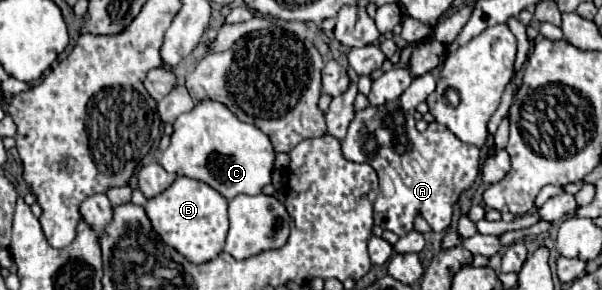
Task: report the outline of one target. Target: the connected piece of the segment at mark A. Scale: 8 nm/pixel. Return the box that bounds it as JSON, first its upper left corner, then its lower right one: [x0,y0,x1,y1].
[342,66,480,236]

